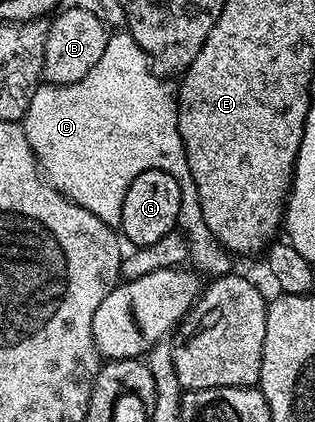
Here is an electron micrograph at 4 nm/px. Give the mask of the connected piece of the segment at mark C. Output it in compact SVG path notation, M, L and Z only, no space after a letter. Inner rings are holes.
M115 32L107 39L107 47L105 52L101 52L101 60L97 60L97 64L93 64L93 68L89 71L89 76L85 76L81 80L77 80L68 86L53 86L50 84L40 85L39 89L35 91L35 100L33 103L33 118L35 114L35 134L33 130L33 141L31 147L35 153L35 161L38 169L41 171L44 178L51 183L55 189L60 190L62 194L71 202L77 203L81 208L85 208L89 212L93 212L97 216L97 220L101 220L109 227L115 228L119 226L121 220L121 208L125 200L125 192L129 188L129 184L137 176L141 176L141 172L146 170L160 170L161 172L169 172L177 180L177 184L183 193L181 196L181 209L178 212L178 220L176 225L183 233L184 238L189 246L190 263L197 266L195 267L200 273L212 277L219 277L221 275L229 274L234 271L233 266L234 257L230 251L224 249L209 232L208 225L203 222L203 213L201 212L201 200L197 196L197 184L193 180L193 172L189 170L189 160L185 156L185 144L181 140L181 132L179 131L179 107L177 105L176 95L166 86L164 79L156 74L151 69L151 62L147 59L147 54L137 44L137 40L133 40L130 32Z

